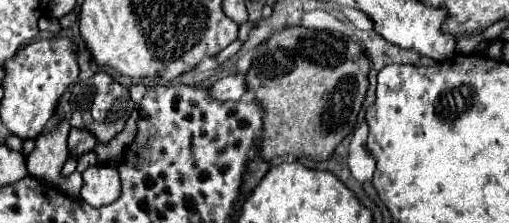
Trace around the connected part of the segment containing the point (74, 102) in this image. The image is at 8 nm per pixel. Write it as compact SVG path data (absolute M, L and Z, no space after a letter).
M96 73L88 81L78 81L72 87L68 103L72 109L70 125L94 133L98 143L108 143L110 139L114 139L124 129L124 125L134 109L134 103L128 95L128 89L124 85L116 83L108 73Z

